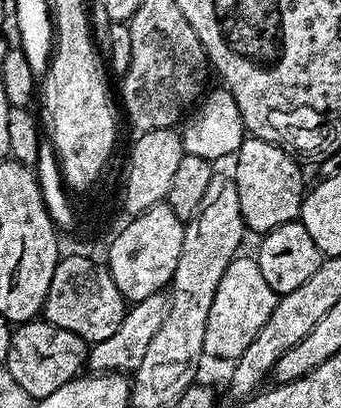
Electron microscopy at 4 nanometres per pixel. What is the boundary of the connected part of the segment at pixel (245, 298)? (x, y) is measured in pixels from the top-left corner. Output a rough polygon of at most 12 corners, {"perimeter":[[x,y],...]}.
{"perimeter":[[252,256],[223,271],[203,347],[232,362],[275,311]]}

